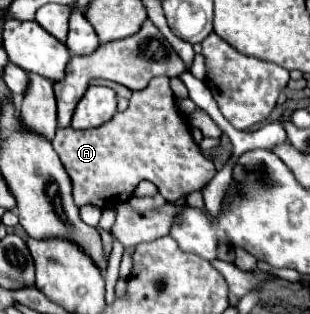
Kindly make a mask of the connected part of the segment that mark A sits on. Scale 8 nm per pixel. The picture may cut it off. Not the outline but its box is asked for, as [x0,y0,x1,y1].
[53,78,215,210]

